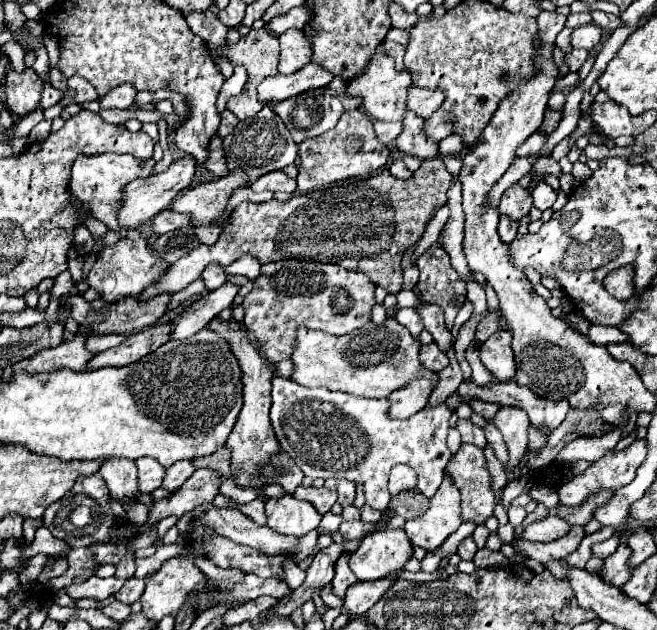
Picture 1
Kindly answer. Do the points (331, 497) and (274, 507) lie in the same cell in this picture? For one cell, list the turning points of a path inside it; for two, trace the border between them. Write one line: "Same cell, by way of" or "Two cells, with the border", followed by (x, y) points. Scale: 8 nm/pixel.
Two cells, with the border (293, 495), (295, 496), (295, 498), (310, 502), (317, 509), (317, 512), (319, 512), (319, 514), (321, 514), (322, 517)

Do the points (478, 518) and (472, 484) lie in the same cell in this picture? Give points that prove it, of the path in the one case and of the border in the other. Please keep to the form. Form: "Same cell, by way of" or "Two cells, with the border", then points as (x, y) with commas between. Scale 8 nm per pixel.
Same cell, by way of (467, 506)

